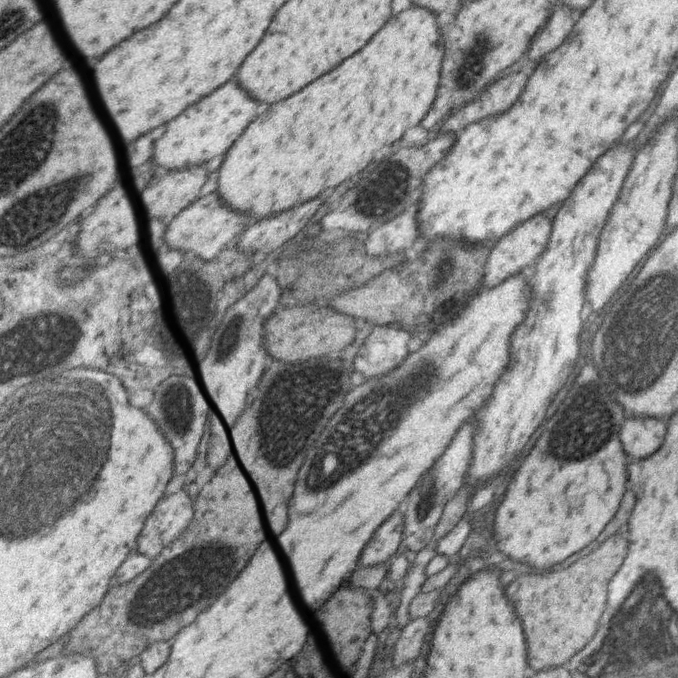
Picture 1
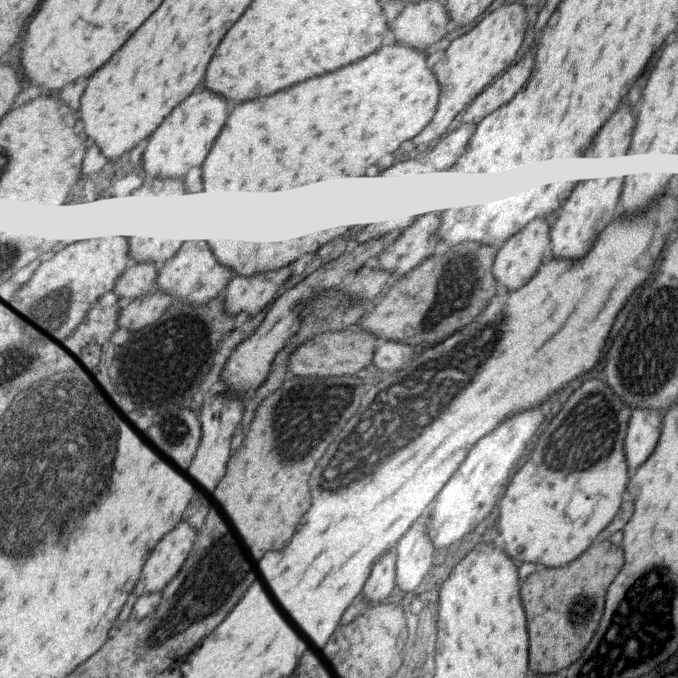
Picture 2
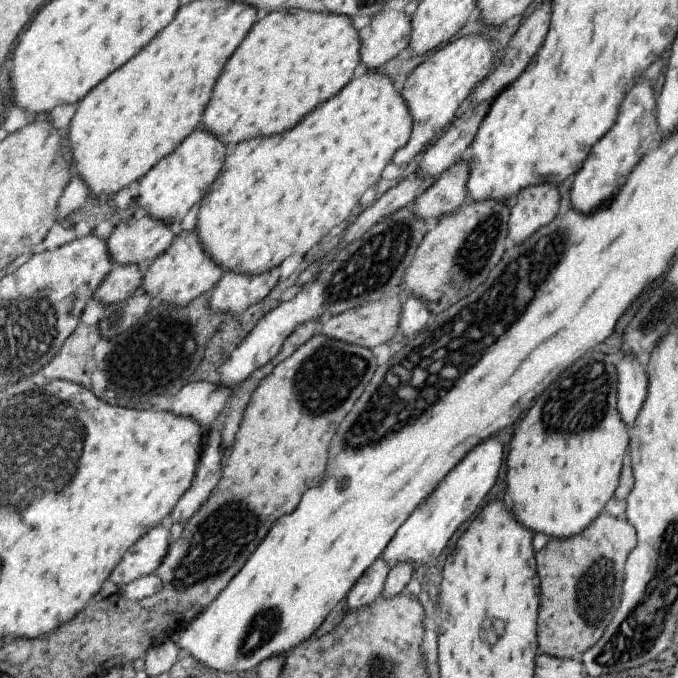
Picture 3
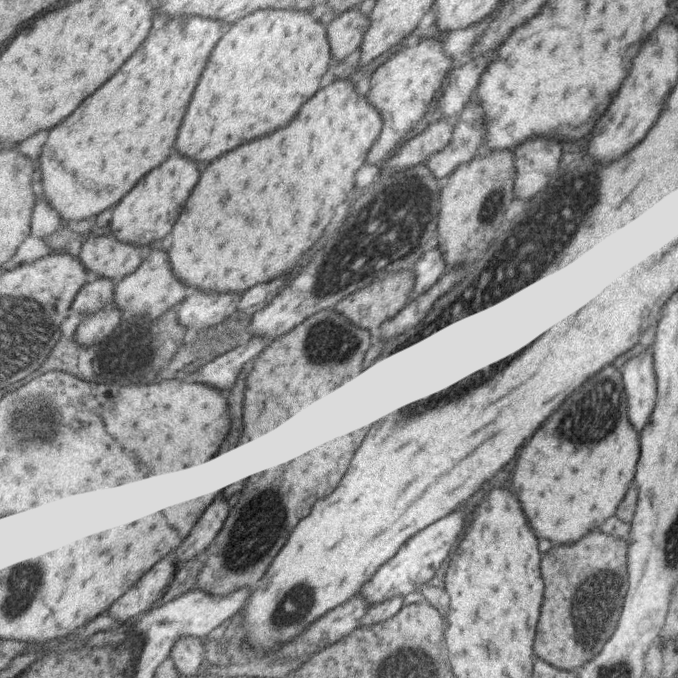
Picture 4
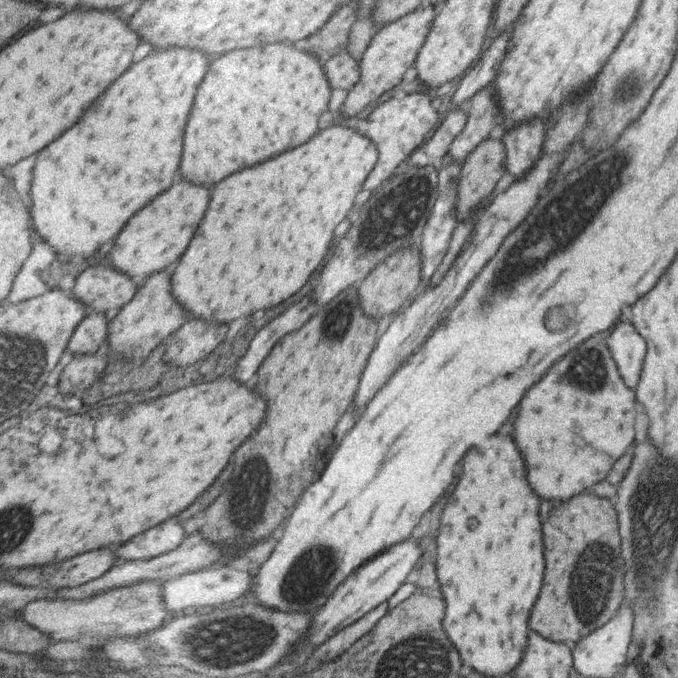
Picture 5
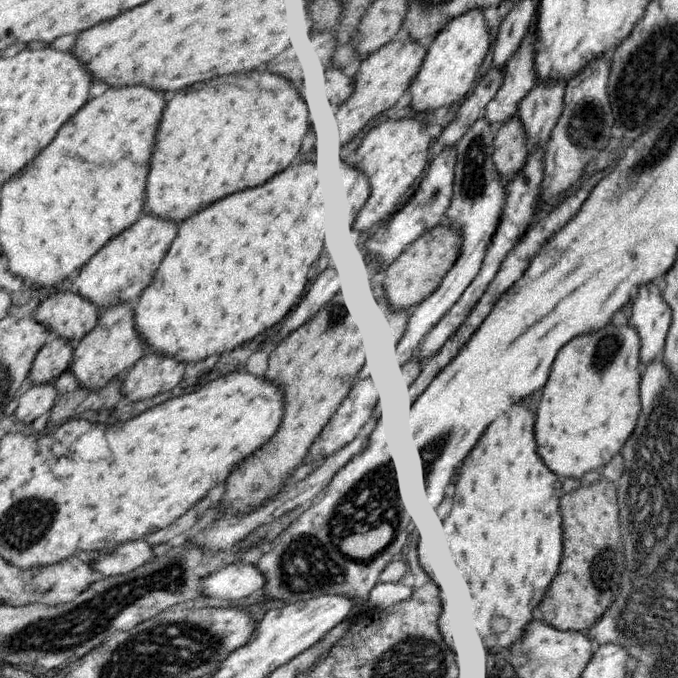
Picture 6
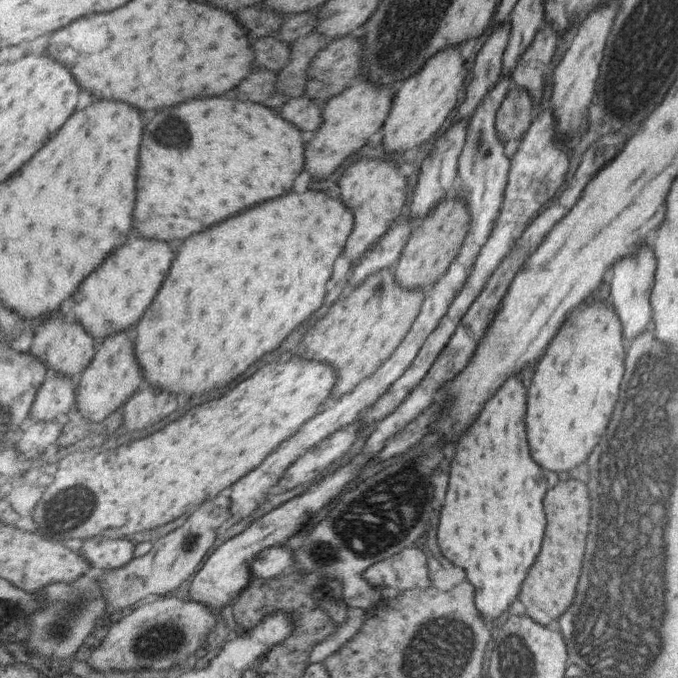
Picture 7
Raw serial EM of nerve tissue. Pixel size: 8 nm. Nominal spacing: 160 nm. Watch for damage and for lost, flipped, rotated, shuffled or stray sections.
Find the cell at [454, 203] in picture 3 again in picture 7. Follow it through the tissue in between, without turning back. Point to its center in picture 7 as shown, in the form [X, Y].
[527, 14]

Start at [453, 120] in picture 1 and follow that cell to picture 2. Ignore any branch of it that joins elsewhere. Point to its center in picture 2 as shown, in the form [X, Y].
[498, 93]

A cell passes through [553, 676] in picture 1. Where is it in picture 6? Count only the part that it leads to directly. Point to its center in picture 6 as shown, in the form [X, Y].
[549, 660]

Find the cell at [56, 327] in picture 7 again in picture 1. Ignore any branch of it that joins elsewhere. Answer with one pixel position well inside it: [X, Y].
[171, 194]

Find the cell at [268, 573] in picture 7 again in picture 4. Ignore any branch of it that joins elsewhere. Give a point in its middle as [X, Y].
[196, 613]

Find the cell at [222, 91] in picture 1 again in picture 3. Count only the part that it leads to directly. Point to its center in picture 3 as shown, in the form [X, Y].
[185, 179]

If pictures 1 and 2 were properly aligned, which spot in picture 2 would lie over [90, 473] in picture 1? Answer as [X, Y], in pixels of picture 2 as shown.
[101, 484]

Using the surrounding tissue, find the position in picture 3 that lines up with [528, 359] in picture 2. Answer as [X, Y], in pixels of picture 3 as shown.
[529, 338]

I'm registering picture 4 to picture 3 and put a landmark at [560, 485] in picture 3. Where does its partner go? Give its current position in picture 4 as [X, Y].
[566, 508]

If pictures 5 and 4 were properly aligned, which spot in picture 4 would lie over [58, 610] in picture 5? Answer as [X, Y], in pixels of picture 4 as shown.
[105, 649]

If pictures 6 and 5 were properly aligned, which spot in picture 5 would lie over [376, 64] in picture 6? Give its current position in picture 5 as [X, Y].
[361, 67]

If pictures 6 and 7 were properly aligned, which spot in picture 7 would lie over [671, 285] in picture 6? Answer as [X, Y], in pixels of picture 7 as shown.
[652, 287]

